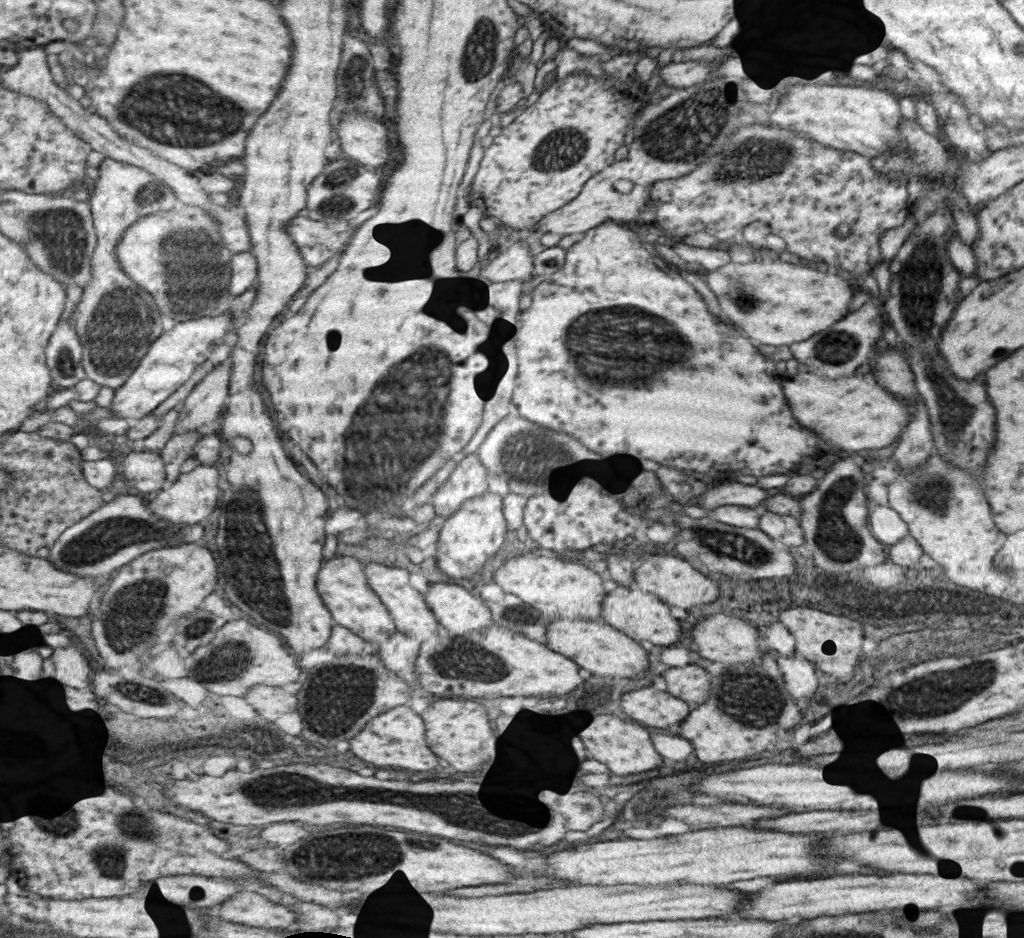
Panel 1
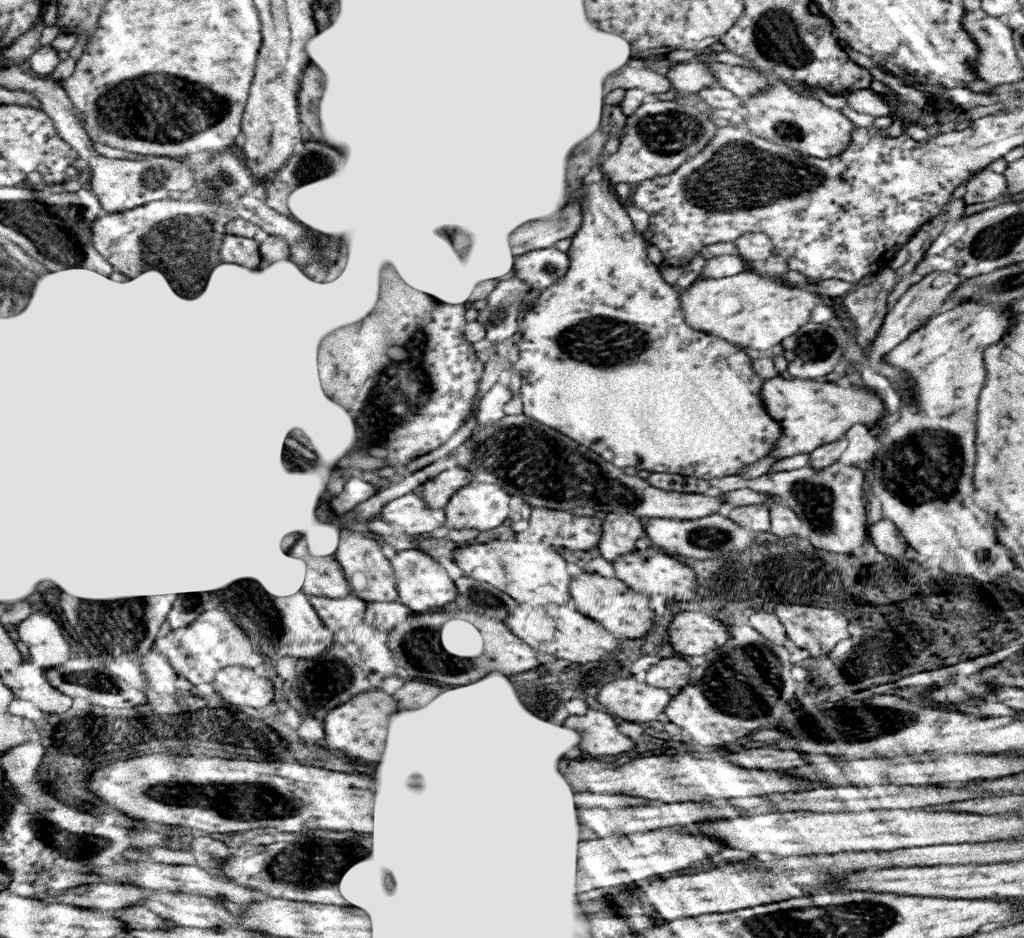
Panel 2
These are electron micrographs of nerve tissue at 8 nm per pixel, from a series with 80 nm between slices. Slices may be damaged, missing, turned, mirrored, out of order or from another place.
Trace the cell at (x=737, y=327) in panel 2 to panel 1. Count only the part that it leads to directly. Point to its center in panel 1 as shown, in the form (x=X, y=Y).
(x=774, y=305)

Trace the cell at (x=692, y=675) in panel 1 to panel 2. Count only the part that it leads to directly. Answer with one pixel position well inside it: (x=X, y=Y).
(x=672, y=672)

